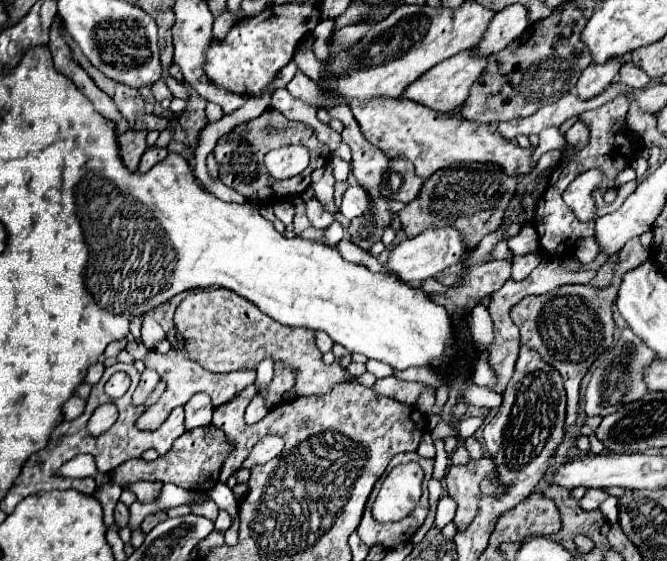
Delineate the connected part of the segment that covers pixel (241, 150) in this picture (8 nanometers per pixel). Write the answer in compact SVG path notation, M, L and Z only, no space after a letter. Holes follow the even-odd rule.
M269 108L265 110L259 118L243 122L239 126L235 126L231 132L227 132L225 136L219 138L215 150L215 160L219 162L219 180L231 188L235 188L239 194L243 194L247 200L251 196L259 196L259 200L263 200L265 204L273 204L277 200L283 200L291 194L301 194L309 184L311 184L311 172L325 166L329 162L329 150L325 144L321 144L313 132L311 126L303 124L303 122L293 122L287 120L279 110ZM285 144L303 144L311 150L313 158L307 166L307 170L303 170L299 176L293 176L289 180L275 180L265 164L263 164L263 156L271 150L271 148L279 148Z

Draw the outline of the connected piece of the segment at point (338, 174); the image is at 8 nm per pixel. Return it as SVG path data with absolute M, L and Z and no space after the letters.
M337 156L331 158L331 166L333 166L333 176L335 180L347 180L347 174L349 174L349 164Z

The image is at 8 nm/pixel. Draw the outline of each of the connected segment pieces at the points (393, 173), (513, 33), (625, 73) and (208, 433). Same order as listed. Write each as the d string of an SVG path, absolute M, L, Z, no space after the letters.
M393 158L389 170L383 174L381 194L389 200L399 200L409 204L419 196L423 182L425 180L415 174L415 168L409 160Z
M513 4L497 12L491 20L483 40L477 44L481 54L493 54L505 48L511 40L521 36L529 26L529 10L521 4Z
M623 64L621 70L619 70L619 82L621 84L629 84L633 88L643 88L645 84L651 82L651 78L645 72L641 72L637 66Z
M209 424L203 428L187 430L183 436L179 436L173 442L173 448L165 456L159 456L153 462L127 460L127 462L119 464L111 472L111 478L119 486L129 486L129 484L139 482L139 480L161 480L161 482L173 482L173 484L187 488L187 490L191 490L191 488L193 490L211 490L219 482L221 464L229 452L231 452L231 444L227 442L225 434L219 428L213 428Z

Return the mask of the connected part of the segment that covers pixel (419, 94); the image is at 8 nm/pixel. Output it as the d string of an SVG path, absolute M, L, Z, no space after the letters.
M469 48L469 50L463 50L447 60L443 60L441 64L437 64L433 70L425 72L419 80L415 80L405 92L401 98L409 98L409 100L415 100L431 110L437 110L437 112L451 112L455 110L459 104L463 104L469 96L469 88L473 86L473 82L477 82L477 76L481 76L483 68L485 68L485 60L487 56L481 56L475 48Z

